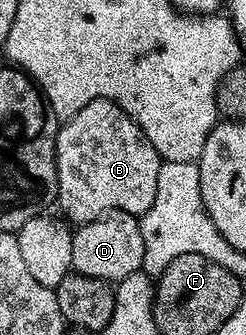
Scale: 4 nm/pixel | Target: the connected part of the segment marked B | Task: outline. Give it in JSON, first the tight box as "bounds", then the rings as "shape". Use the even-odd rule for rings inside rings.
{"bounds":[57,101,164,226],"shape":[[[112,101],[88,102],[85,115],[82,137],[74,128],[64,132],[65,170],[58,174],[57,211],[74,226],[98,220],[107,212],[127,212],[141,218],[156,198],[156,178],[164,163],[156,146],[137,122]]]}

